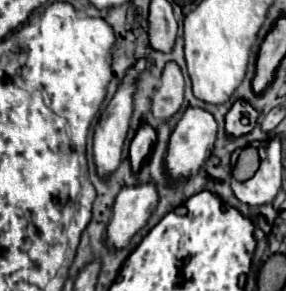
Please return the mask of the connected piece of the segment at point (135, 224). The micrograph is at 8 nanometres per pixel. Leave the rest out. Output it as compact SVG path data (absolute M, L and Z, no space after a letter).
M154 181L122 187L114 201L112 221L108 225L108 243L122 249L128 245L132 235L142 229L158 205L158 191Z

